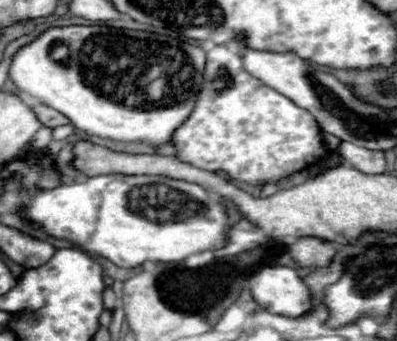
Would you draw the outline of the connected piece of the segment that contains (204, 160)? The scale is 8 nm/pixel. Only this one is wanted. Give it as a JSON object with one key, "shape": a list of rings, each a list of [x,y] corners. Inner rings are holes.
{"shape":[[[219,44],[207,52],[207,68],[203,74],[203,86],[197,98],[197,106],[189,120],[175,132],[173,142],[177,146],[177,158],[199,166],[211,172],[225,172],[229,178],[249,184],[275,182],[295,170],[303,170],[309,164],[317,162],[327,154],[325,142],[321,138],[321,130],[311,112],[303,110],[287,96],[277,90],[265,86],[251,74],[243,70],[243,62],[239,52],[233,46]]]}

